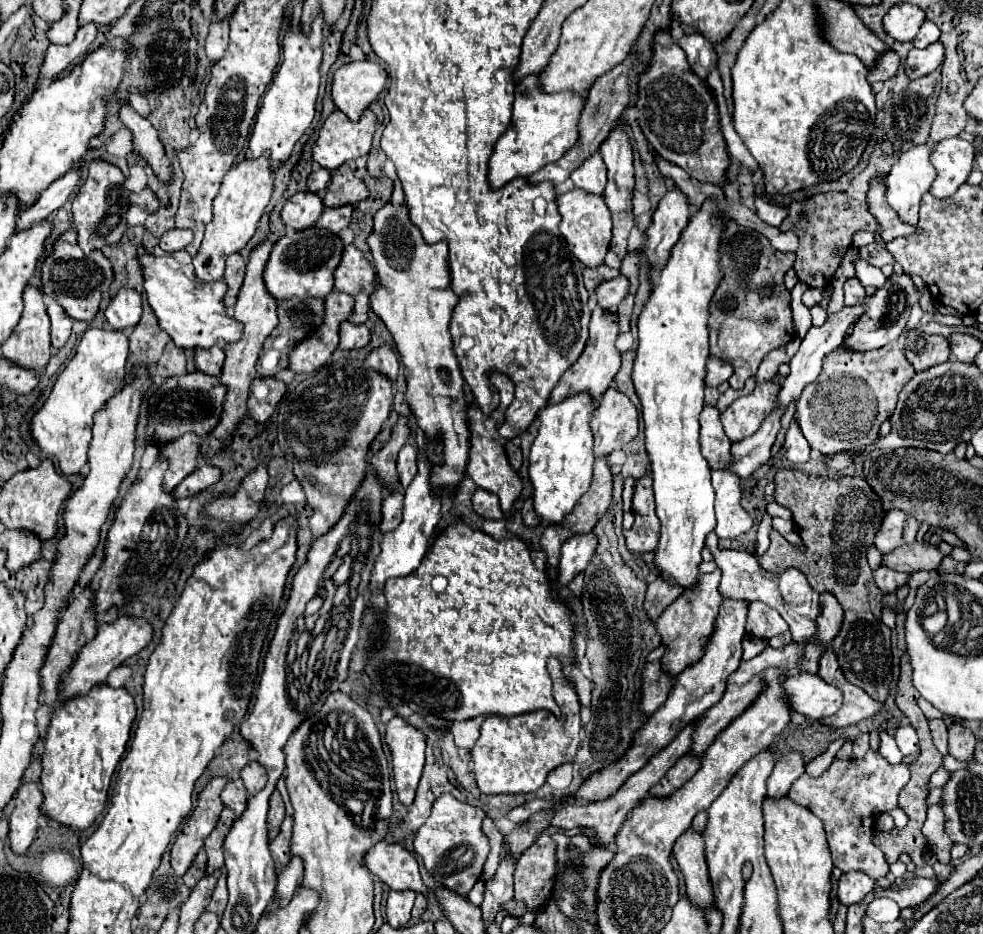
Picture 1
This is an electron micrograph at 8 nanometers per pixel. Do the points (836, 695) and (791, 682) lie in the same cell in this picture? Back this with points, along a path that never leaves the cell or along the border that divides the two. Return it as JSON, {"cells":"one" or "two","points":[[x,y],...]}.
{"cells":"one","points":[[820,689]]}

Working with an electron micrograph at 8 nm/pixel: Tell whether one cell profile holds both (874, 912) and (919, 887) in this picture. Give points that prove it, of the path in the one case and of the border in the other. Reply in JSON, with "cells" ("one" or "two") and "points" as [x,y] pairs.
{"cells":"two","points":[[873,897],[887,896],[897,902]]}

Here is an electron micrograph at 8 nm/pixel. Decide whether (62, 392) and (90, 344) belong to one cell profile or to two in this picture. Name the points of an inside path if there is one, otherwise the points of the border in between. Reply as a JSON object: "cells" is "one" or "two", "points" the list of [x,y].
{"cells":"one","points":[[82,369]]}

